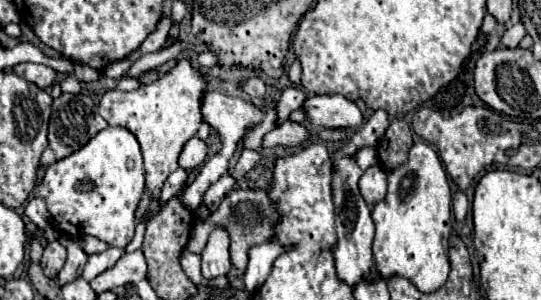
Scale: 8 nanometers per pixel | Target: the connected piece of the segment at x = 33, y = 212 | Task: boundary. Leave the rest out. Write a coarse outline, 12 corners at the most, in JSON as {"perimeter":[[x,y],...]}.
{"perimeter":[[32,197],[24,213],[46,229],[50,213],[44,199]]}

